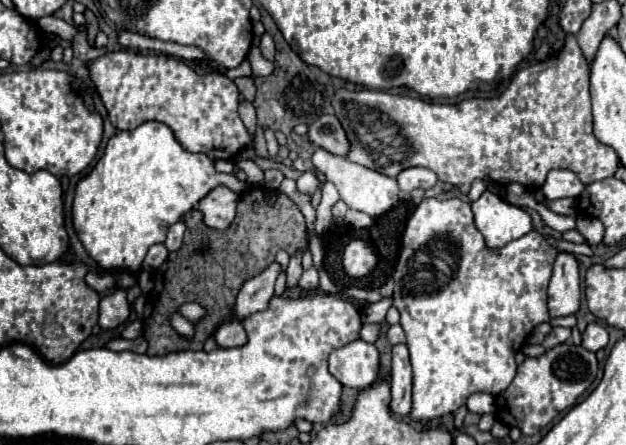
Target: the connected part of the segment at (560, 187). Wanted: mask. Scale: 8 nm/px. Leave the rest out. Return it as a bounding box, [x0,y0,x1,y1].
[542,169,584,201]

